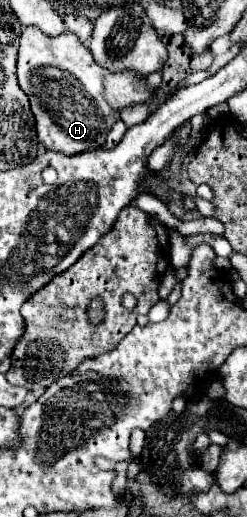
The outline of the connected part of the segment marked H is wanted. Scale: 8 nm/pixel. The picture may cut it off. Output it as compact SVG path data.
M24 27L18 51L18 81L30 99L36 119L38 141L64 155L78 155L98 149L106 143L106 135L120 119L124 107L146 103L154 97L146 77L136 71L112 73L94 63L90 49L70 31L58 37L44 35L38 27Z

